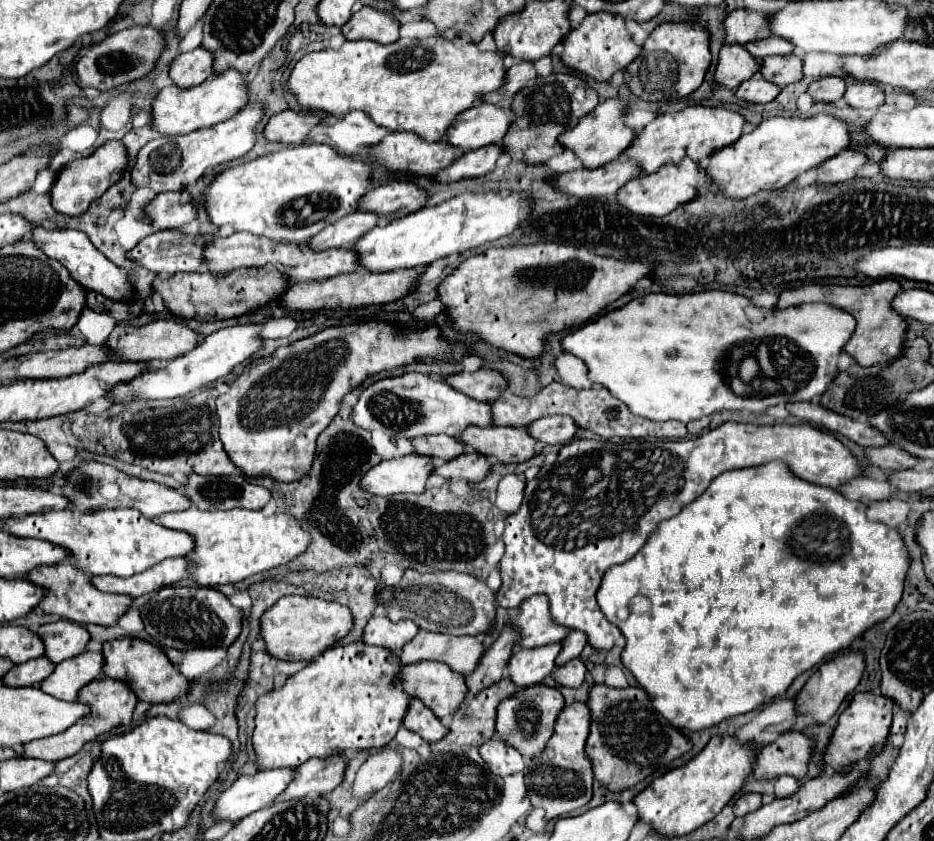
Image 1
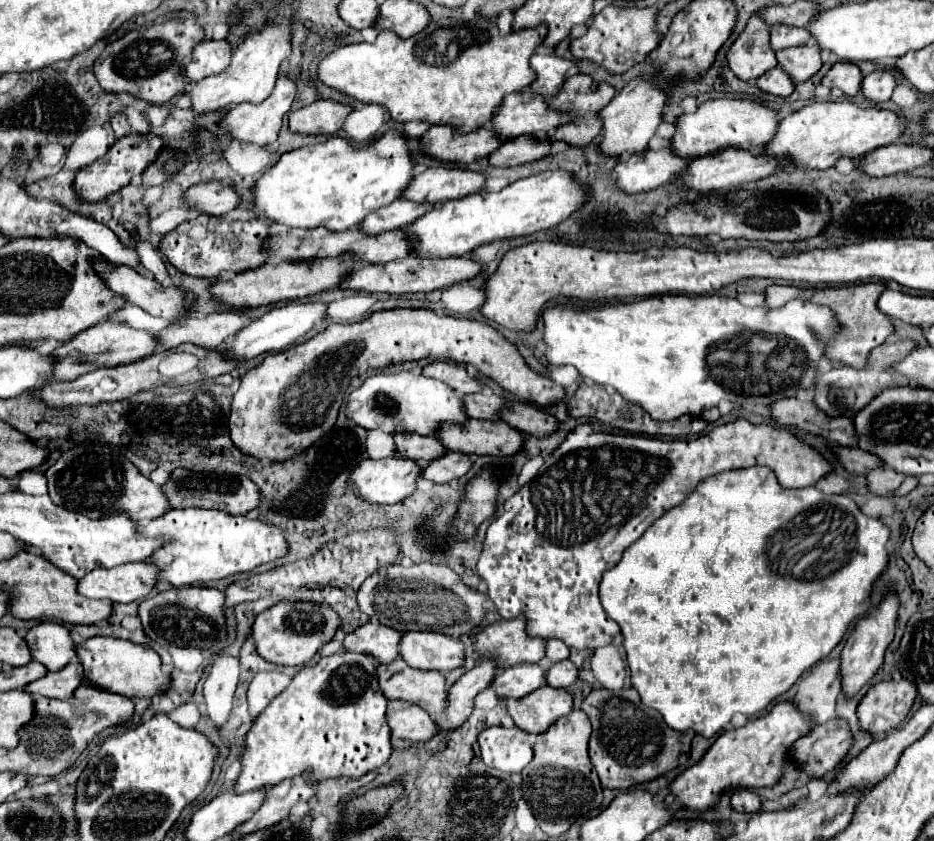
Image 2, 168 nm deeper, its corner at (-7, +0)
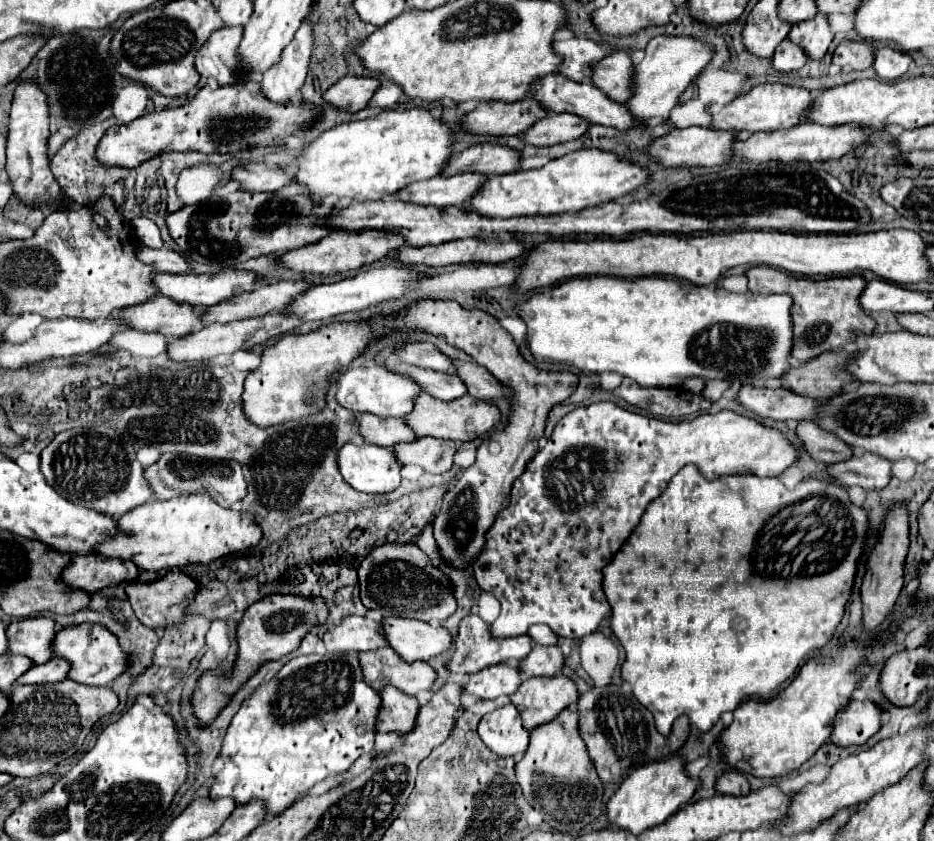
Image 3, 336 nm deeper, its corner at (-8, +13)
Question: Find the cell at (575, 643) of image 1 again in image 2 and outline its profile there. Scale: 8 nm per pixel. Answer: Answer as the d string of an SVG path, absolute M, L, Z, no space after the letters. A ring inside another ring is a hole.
M548 640L546 642L546 658L548 658L548 662L562 662L562 660L566 660L566 658L570 658L570 648L564 644L564 642L560 642L560 640Z

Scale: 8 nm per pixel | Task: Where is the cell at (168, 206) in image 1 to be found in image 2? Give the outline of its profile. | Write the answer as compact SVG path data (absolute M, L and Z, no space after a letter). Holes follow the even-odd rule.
M206 182L190 186L184 192L184 202L190 210L198 210L208 216L220 216L238 206L240 198L232 186L222 186L218 182Z

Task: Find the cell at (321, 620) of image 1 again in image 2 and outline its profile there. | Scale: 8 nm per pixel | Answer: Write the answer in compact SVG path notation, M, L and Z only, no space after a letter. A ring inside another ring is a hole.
M278 602L256 616L252 638L264 660L282 666L302 666L308 664L312 656L334 638L340 626L340 616L332 610L332 606L316 606L314 602Z

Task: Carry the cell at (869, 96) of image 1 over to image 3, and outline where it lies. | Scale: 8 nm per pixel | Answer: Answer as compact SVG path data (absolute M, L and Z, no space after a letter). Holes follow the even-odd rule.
M881 47L877 53L875 53L875 71L879 75L879 79L883 81L895 81L899 79L911 65L911 55L901 51L901 49L895 49L895 47Z

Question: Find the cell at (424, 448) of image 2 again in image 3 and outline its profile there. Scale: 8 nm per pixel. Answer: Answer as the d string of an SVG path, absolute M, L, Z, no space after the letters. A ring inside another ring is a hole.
M357 413L357 425L367 443L381 447L417 439L417 435L405 425L403 419L381 419L371 413Z

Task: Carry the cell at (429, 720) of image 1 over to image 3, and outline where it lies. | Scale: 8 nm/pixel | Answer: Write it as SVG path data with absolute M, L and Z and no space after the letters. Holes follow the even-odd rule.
M387 685L379 695L381 705L375 723L377 733L409 733L419 713L417 699L401 693L393 685Z

